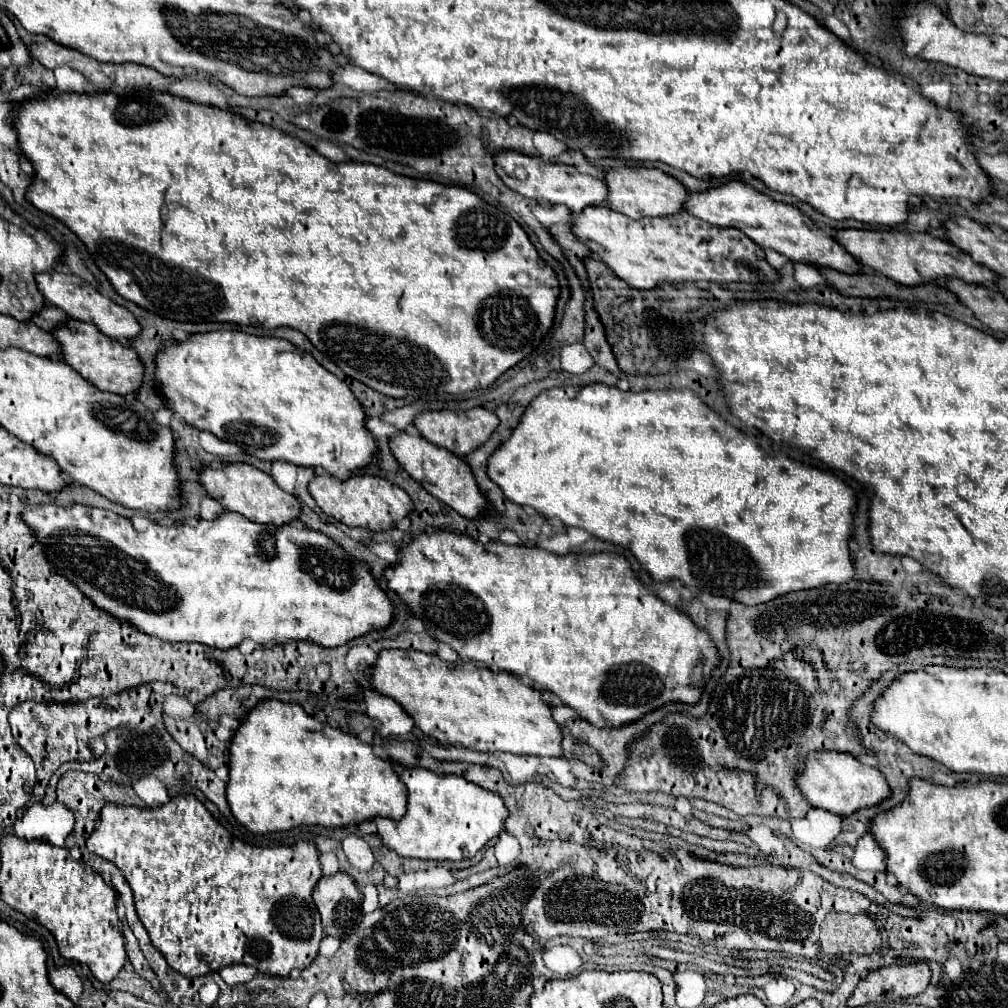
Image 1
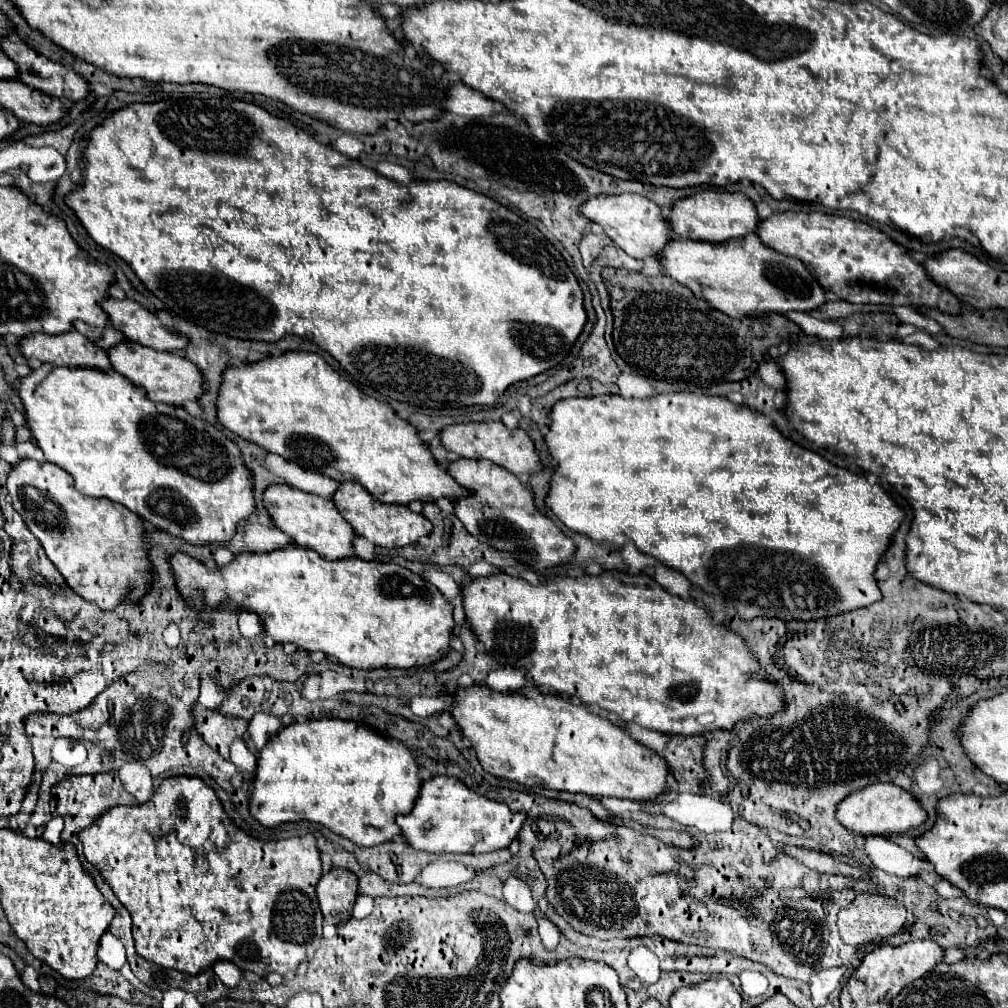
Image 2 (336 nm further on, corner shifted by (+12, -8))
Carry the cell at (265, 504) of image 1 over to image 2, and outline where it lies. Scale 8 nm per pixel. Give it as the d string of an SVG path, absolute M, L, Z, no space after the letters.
M270 485L264 491L262 503L264 503L264 509L268 511L270 519L274 521L274 525L282 533L286 533L294 541L294 545L298 545L302 549L312 549L324 559L352 557L354 531L344 519L340 519L340 513L332 505L330 497L322 499L322 497L304 493L300 489L292 489L288 485Z

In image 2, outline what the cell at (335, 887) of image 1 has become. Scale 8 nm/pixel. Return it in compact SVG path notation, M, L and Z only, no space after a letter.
M330 869L318 881L316 895L326 923L342 925L352 917L358 893L358 879L352 871Z

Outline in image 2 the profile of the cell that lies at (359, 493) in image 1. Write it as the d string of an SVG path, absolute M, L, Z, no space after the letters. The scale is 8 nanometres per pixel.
M340 483L336 493L332 495L332 501L340 511L340 515L344 517L344 521L352 525L354 533L358 537L370 539L378 547L404 547L416 543L420 537L432 531L432 523L422 515L406 511L404 505L380 503L372 495L368 495L368 491L364 491L364 487L360 487L358 483Z

